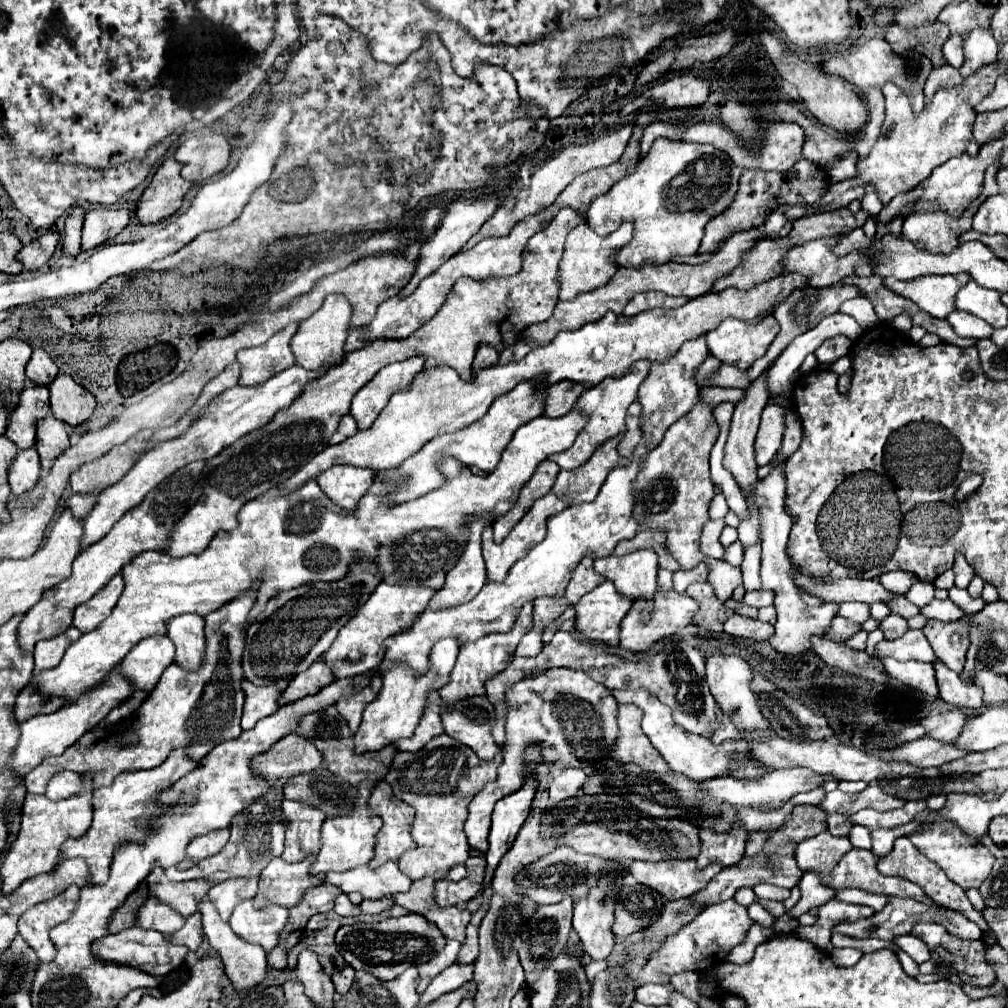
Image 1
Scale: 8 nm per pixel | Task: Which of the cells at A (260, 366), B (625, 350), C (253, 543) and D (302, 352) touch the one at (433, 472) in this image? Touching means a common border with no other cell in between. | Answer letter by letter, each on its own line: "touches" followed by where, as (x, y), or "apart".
A: apart
B: touches (462, 427)
C: touches (428, 491)
D: apart

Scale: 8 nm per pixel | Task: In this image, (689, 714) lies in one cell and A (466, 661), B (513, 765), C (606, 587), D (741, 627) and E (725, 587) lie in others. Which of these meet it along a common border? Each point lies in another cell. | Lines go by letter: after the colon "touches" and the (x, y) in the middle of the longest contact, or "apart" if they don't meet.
A: touches (494, 675)
B: touches (543, 672)
C: touches (591, 641)
D: apart
E: apart

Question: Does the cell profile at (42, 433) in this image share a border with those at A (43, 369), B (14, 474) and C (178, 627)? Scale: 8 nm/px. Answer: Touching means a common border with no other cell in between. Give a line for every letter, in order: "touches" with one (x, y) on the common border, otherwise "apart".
A: apart
B: touches (38, 457)
C: apart

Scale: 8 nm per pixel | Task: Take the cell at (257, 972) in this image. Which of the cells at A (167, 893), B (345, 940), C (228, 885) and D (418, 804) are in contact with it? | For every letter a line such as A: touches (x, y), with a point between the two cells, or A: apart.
A: touches (199, 902)
B: apart
C: touches (216, 909)
D: apart

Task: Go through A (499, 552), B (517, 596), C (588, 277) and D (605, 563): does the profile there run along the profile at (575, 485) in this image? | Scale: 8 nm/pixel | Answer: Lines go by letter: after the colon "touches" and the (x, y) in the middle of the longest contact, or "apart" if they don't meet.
A: touches (560, 497)
B: touches (603, 484)
C: apart
D: apart

